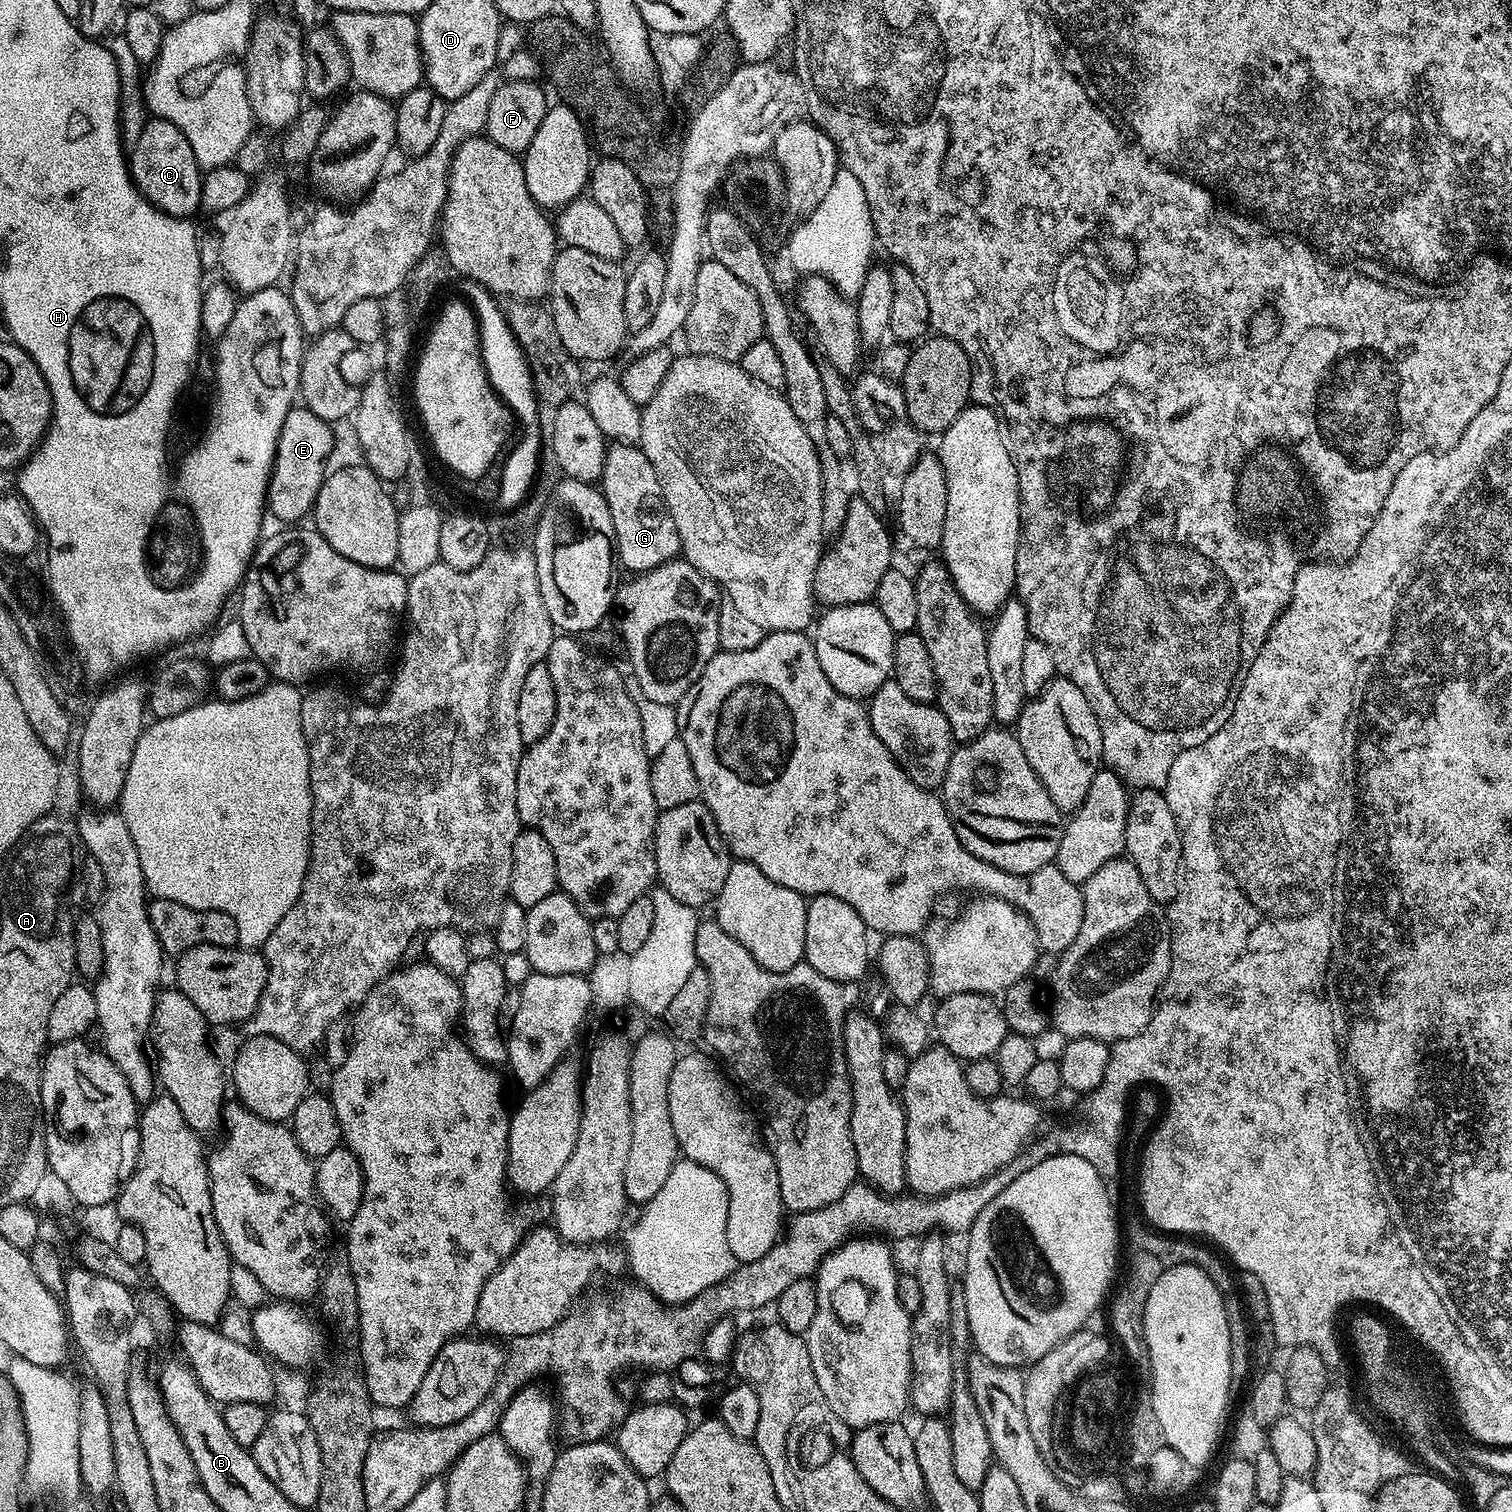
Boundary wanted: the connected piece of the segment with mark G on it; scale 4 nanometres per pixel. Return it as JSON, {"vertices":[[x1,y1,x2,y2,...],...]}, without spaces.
{"vertices":[[612,444,604,454,598,487,604,493,606,506,610,506,610,518,614,518,616,554,623,567,625,564,632,574,649,572,681,555,680,539,674,526,674,518,670,518,670,510,660,492,660,483,654,474,654,466,650,466,650,458,646,458,641,448,634,444]]}

